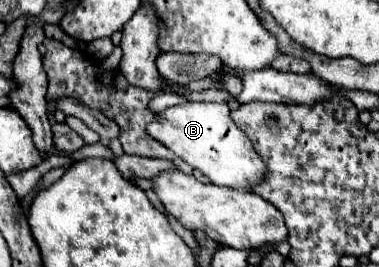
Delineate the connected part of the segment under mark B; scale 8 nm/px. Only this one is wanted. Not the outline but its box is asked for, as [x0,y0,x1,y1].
[146,103,268,193]

